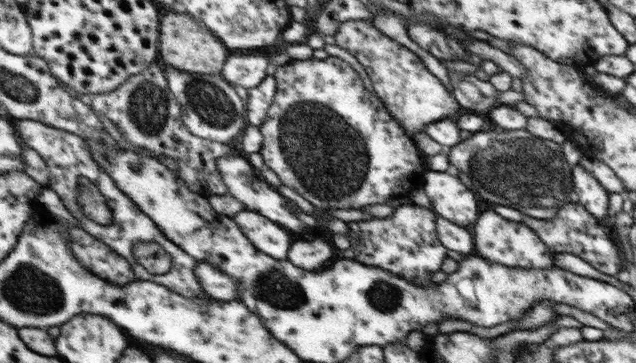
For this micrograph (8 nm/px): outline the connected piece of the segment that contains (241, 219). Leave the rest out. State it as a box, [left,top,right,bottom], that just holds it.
[232,208,291,260]

